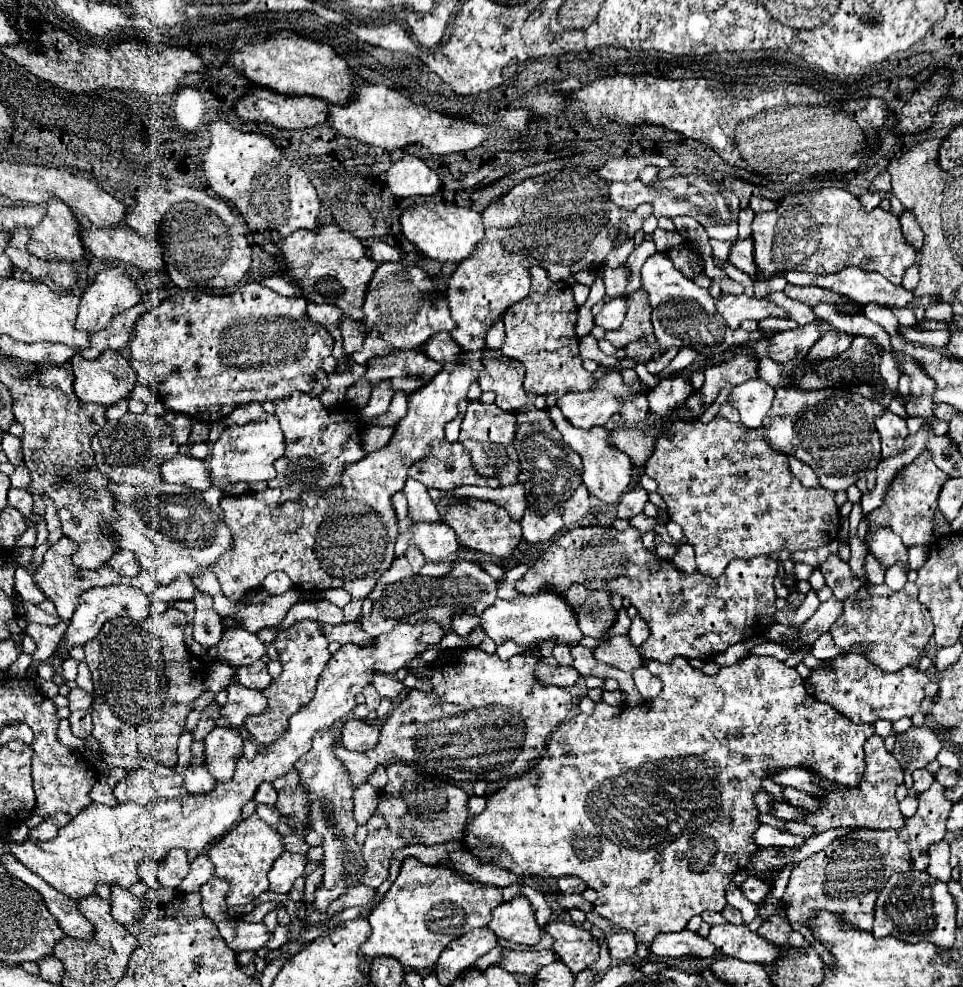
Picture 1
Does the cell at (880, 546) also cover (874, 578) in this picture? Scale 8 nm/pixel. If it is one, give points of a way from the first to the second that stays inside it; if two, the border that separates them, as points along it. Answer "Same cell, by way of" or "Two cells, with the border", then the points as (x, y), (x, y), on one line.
Two cells, with the border (868, 551), (871, 551), (875, 555), (875, 558), (877, 558), (877, 560), (880, 560), (881, 564), (883, 564), (883, 566), (886, 566), (886, 568)

